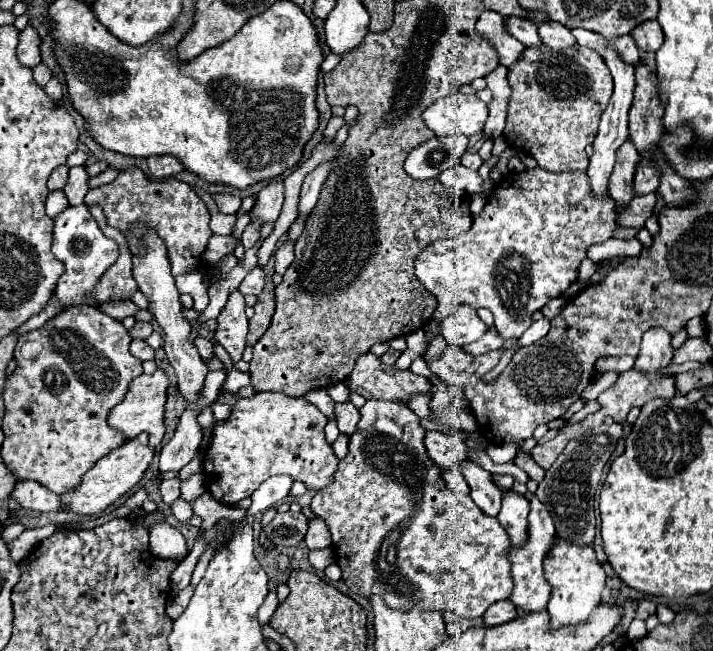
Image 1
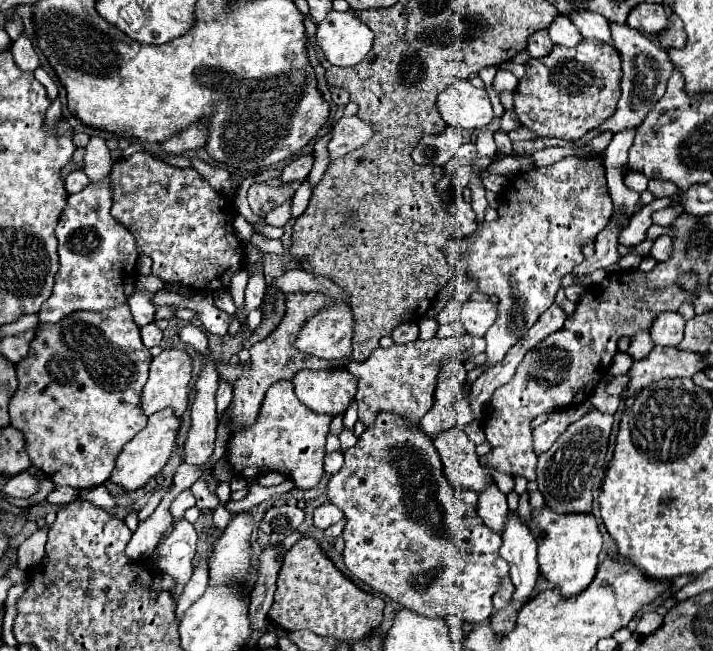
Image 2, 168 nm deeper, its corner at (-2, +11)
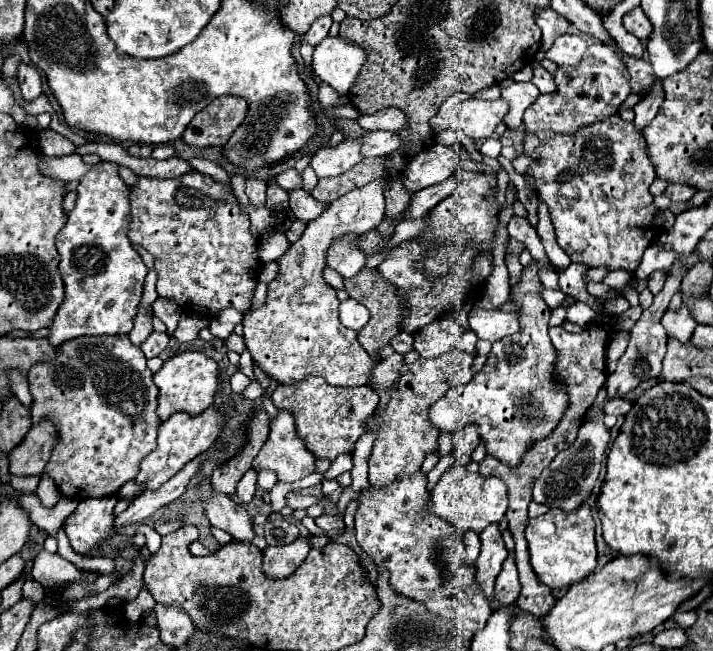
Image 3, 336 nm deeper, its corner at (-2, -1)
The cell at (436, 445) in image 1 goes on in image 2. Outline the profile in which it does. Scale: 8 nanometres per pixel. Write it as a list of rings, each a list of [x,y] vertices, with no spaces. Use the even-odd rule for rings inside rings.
[[[455,426],[441,432],[433,440],[433,446],[439,452],[445,478],[459,494],[465,490],[481,494],[485,486],[493,484],[493,476],[477,464],[479,458],[475,454],[475,444],[461,428]]]

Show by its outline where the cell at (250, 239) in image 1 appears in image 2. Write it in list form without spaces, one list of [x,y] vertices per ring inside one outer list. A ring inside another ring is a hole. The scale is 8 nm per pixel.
[[[257,182],[249,188],[247,200],[249,200],[249,206],[255,214],[265,216],[275,206],[279,206],[283,200],[291,198],[295,190],[297,190],[297,184],[287,184],[287,186],[281,186],[281,188],[273,188],[273,186],[267,186],[265,182]]]

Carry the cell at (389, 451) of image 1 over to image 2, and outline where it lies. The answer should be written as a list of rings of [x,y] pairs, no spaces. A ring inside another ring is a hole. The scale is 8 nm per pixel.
[[[381,416],[381,420],[377,420],[377,424],[373,428],[367,428],[357,444],[353,448],[349,448],[345,452],[345,464],[343,468],[331,476],[329,484],[327,484],[327,494],[331,504],[335,504],[337,508],[341,508],[345,512],[347,518],[347,526],[343,530],[345,536],[345,550],[343,550],[343,558],[347,568],[365,584],[369,584],[371,588],[375,588],[377,592],[389,596],[391,600],[403,604],[405,608],[421,614],[421,616],[429,616],[429,618],[447,618],[451,614],[467,620],[467,622],[475,622],[475,624],[483,624],[485,620],[489,620],[489,616],[493,614],[493,604],[491,604],[491,596],[495,594],[495,590],[499,588],[499,582],[503,576],[509,576],[509,566],[505,564],[505,560],[499,556],[499,548],[501,548],[501,536],[495,534],[493,530],[485,528],[485,524],[481,522],[481,518],[477,516],[475,510],[465,508],[465,502],[461,500],[461,496],[453,490],[451,484],[447,484],[447,480],[443,478],[443,468],[437,456],[437,450],[433,448],[433,440],[429,436],[421,432],[409,432],[409,428],[401,428],[401,420],[393,420],[393,416]]]

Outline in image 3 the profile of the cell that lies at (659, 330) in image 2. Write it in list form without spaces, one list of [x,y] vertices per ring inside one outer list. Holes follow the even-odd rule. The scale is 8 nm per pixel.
[[[683,304],[681,310],[677,310],[677,312],[667,310],[665,316],[663,316],[663,320],[661,320],[661,324],[663,324],[663,328],[667,330],[667,336],[669,336],[669,338],[683,340],[683,342],[687,342],[687,340],[691,338],[693,330],[695,330],[695,326],[697,326],[697,322],[693,320],[693,316],[689,314],[689,310],[687,310],[685,304]]]

